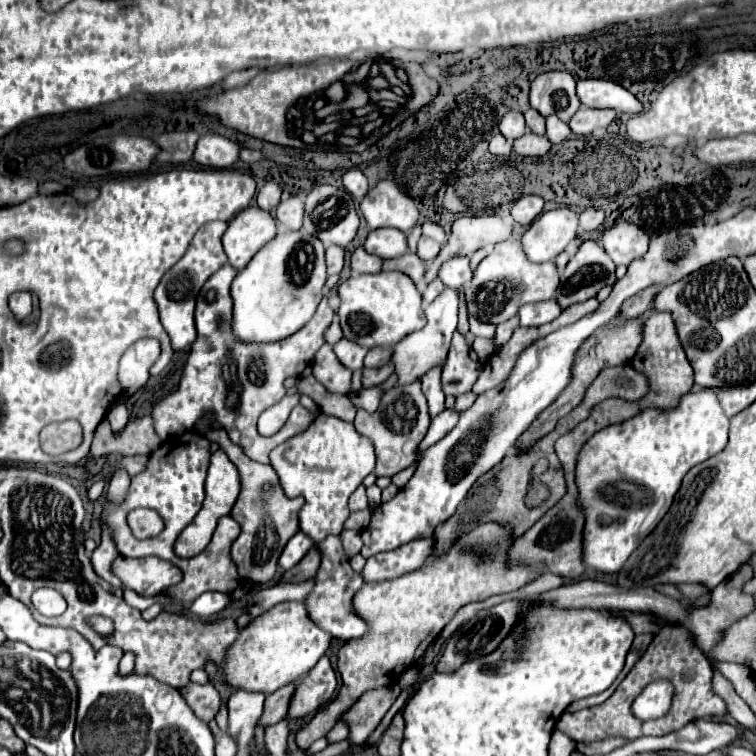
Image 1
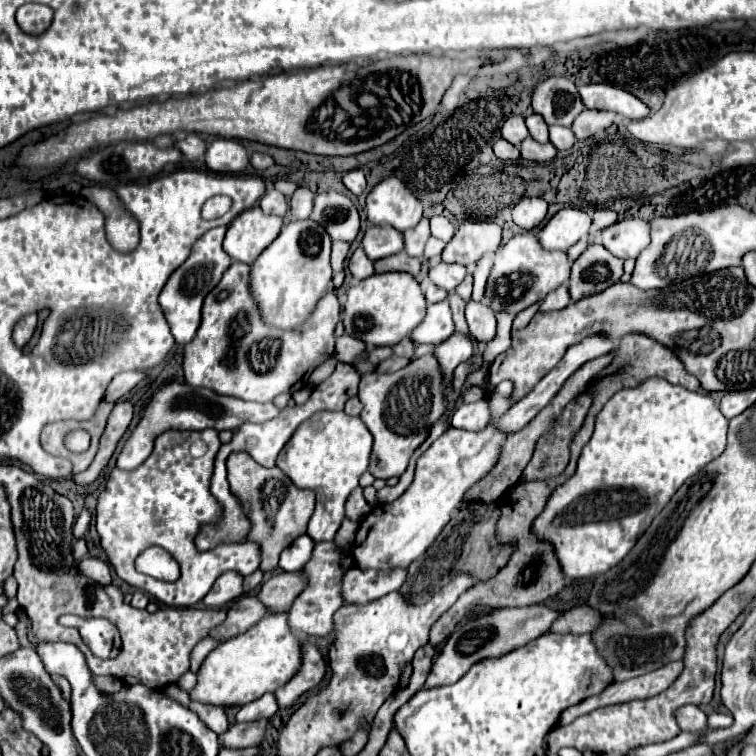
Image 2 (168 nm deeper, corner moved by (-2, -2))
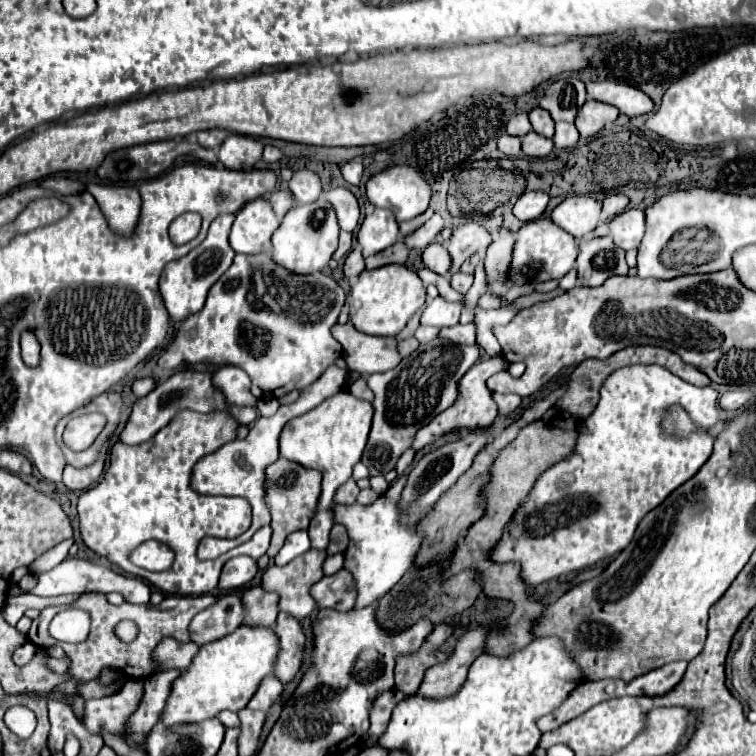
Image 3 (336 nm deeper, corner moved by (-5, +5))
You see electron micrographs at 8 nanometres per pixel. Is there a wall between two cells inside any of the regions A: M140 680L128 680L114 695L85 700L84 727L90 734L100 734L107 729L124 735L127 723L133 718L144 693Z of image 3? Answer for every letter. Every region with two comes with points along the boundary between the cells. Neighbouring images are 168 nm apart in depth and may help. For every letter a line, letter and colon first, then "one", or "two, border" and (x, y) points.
A: one

